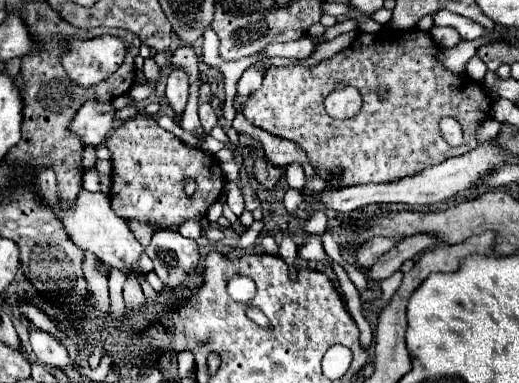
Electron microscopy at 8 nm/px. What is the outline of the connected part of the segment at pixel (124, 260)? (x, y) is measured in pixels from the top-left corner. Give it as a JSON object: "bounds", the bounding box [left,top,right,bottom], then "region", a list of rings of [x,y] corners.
{"bounds":[62,190,146,282],"region":[[[82,190],[74,208],[70,212],[64,212],[62,224],[68,230],[68,234],[72,236],[72,240],[76,242],[76,246],[80,246],[82,250],[94,252],[104,264],[108,264],[112,268],[118,268],[126,276],[136,274],[138,282],[142,282],[146,278],[146,274],[138,270],[138,260],[140,260],[144,248],[134,238],[134,234],[130,232],[126,222],[122,218],[118,218],[116,214],[112,214],[112,208],[108,208],[108,196],[106,194]]]}

